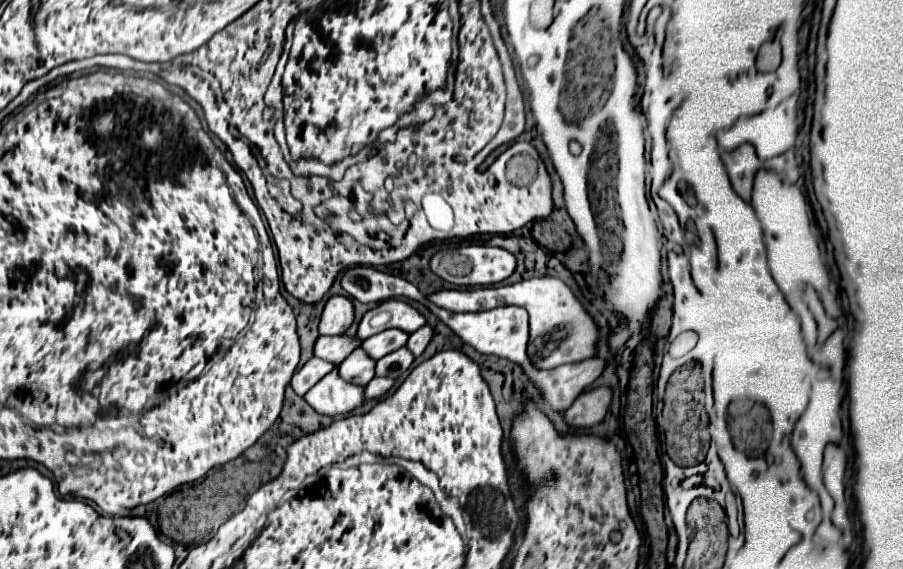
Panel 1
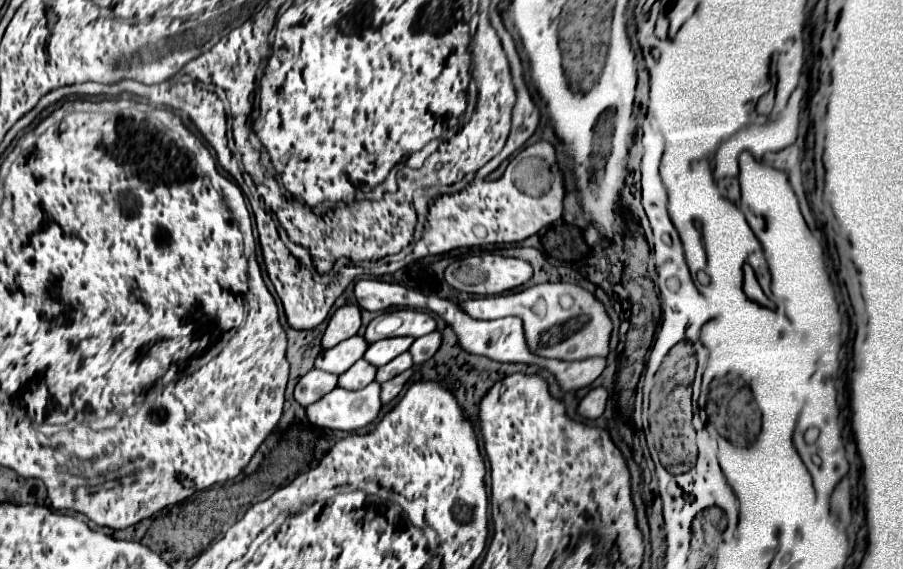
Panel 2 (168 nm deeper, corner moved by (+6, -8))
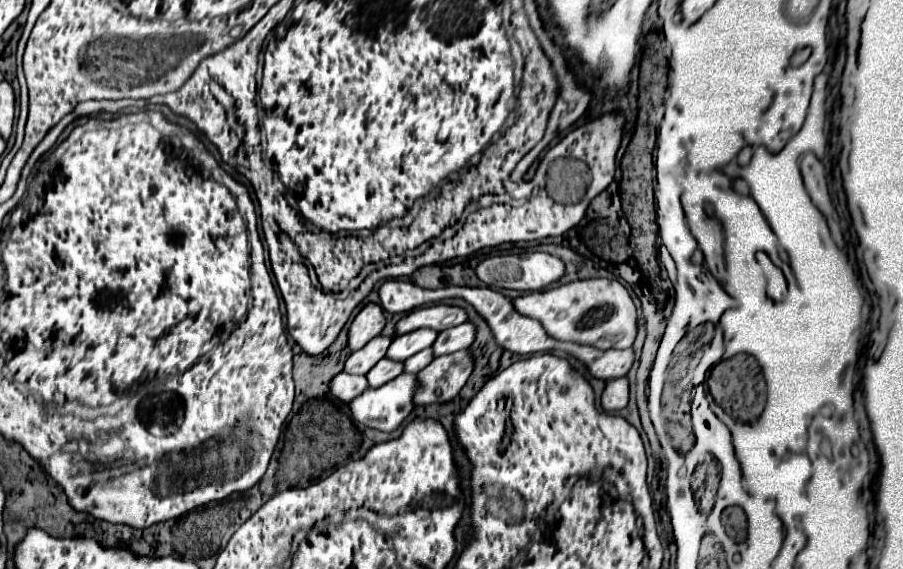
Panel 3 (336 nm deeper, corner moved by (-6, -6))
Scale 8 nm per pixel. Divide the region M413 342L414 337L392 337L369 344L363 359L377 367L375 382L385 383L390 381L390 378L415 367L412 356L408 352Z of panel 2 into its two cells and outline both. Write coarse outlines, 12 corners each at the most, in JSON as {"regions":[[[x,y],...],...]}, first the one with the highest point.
{"regions":[[[392,337],[369,344],[363,359],[382,367],[408,352],[414,337]],[[410,352],[377,368],[375,382],[390,381],[415,364]]]}

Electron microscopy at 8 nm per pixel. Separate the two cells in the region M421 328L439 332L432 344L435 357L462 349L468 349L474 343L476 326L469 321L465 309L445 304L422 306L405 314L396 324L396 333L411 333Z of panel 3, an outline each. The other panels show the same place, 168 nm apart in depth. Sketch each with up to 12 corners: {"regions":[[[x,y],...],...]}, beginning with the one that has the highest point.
{"regions":[[[441,303],[405,314],[395,332],[441,332],[466,321],[465,309]],[[470,321],[441,331],[432,344],[435,357],[474,343]]]}

